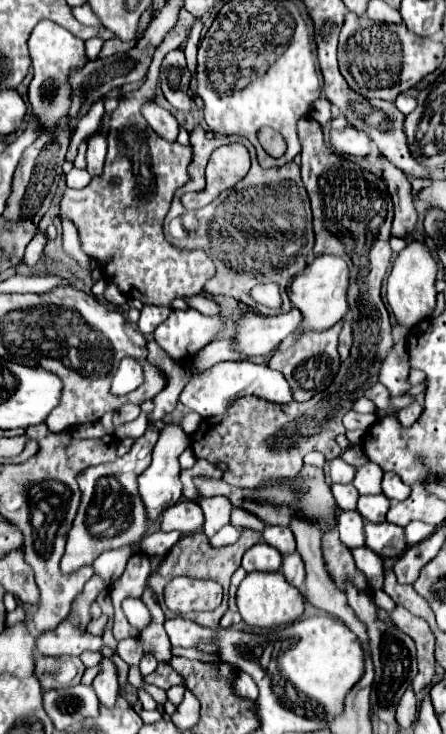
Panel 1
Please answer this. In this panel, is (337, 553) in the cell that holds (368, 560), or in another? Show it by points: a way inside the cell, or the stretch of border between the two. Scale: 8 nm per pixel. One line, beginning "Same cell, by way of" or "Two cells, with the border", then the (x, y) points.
Two cells, with the border (351, 550), (356, 567), (366, 576), (370, 589)

